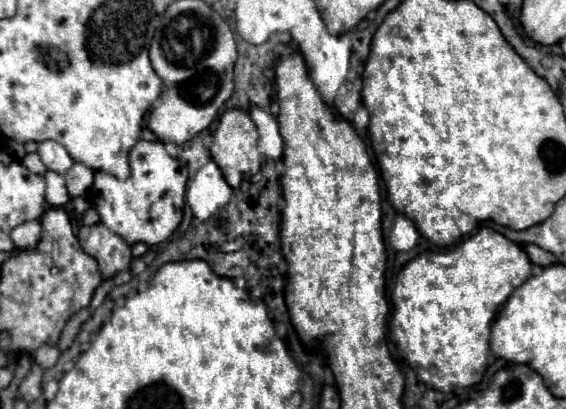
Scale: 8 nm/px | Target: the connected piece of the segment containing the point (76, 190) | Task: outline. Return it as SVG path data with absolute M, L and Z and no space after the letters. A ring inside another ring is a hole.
M76 162L76 164L64 174L64 178L66 178L66 188L68 188L70 196L72 196L72 198L84 196L84 194L88 192L88 188L92 186L92 176L94 176L94 170L92 170L92 168Z

